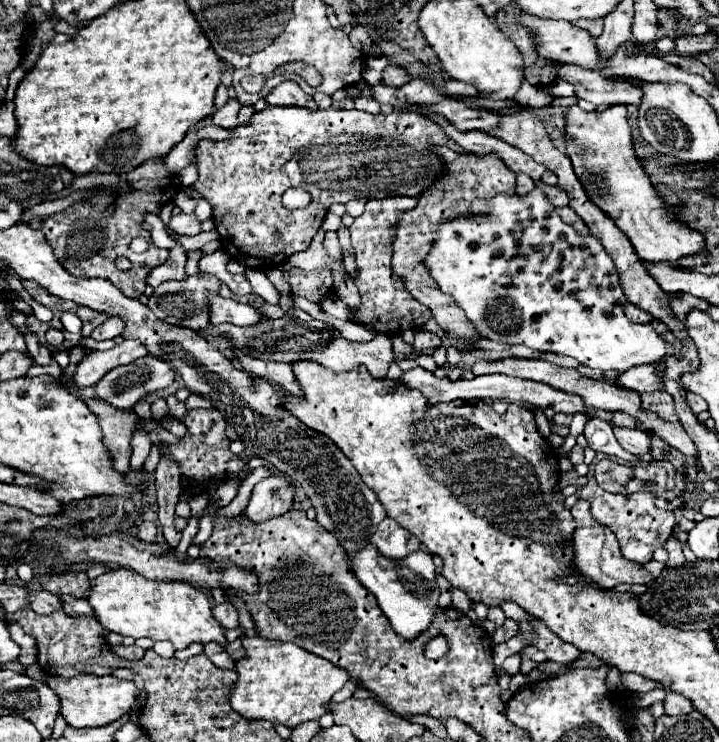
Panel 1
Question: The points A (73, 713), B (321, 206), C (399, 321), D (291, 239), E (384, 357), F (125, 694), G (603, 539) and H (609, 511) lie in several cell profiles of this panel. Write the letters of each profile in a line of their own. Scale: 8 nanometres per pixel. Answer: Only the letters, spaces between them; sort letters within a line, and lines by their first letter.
A F
B D
C
E
G
H

